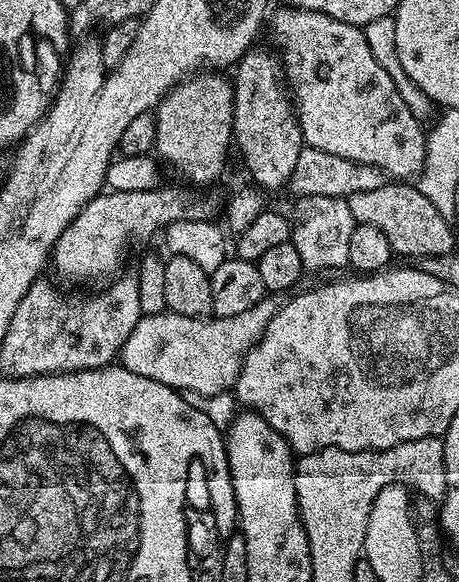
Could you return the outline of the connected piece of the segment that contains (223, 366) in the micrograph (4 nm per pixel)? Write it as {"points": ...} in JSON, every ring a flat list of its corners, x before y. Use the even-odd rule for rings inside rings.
{"points":[[265,299,261,303,249,307,249,311,241,311,241,315,232,317,211,315,206,319,200,319,177,315,170,311,142,316,139,318,137,327,133,327,129,339,125,339,123,348,119,351,118,360,129,371,133,371,137,375,145,375,149,379,157,379,157,383,165,383,165,387,170,389,193,391,207,397,226,394,226,389,228,392,239,377,244,355,258,343,261,335,265,335,265,327,269,327,269,323,273,319,277,305,276,302,271,301,274,300]]}

